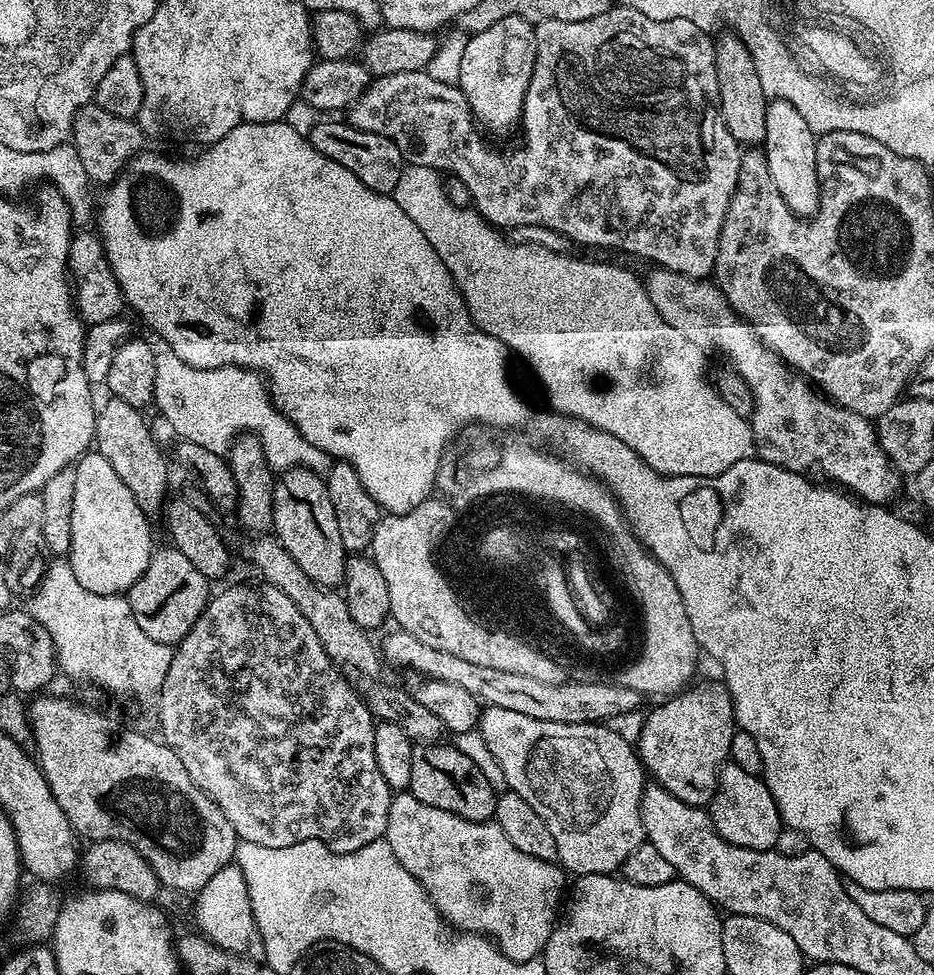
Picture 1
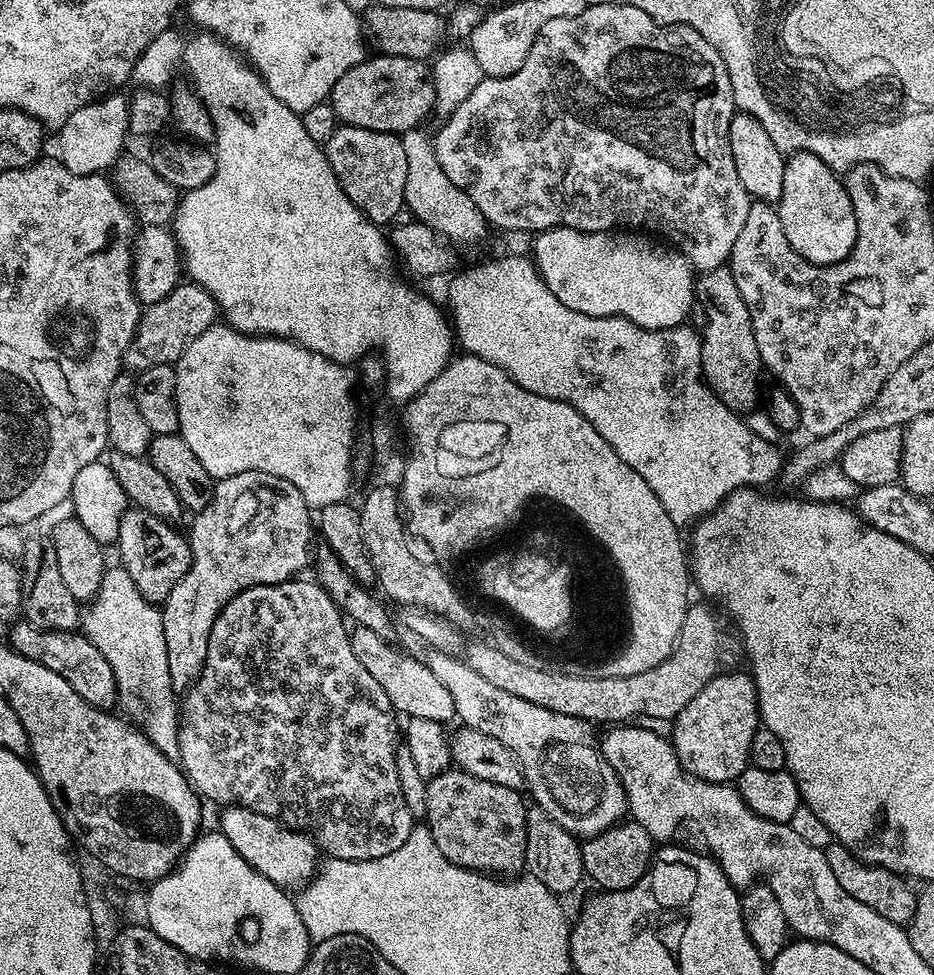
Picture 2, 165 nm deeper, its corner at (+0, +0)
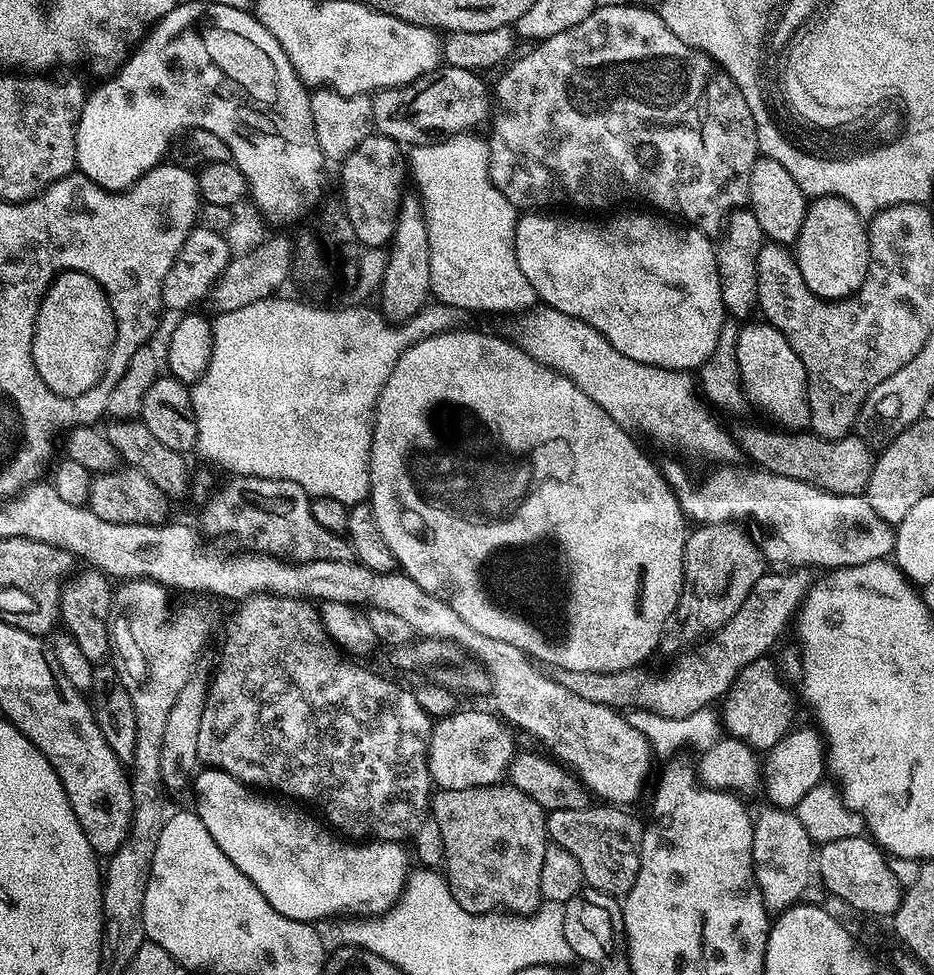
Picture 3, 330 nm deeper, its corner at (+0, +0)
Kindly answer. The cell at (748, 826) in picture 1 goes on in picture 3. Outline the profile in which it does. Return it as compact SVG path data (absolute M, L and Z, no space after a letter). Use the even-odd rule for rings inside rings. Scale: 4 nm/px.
M793 727L762 756L762 786L773 809L794 810L825 779L826 750L815 727Z

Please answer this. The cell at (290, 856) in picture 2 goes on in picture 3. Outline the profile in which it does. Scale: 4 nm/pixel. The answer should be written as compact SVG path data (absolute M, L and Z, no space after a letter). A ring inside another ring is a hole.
M205 767L203 771L204 773L201 776L199 773L194 780L196 815L199 816L202 826L210 830L210 838L218 842L222 854L226 854L226 858L230 858L230 862L234 862L234 866L238 866L238 870L242 870L242 874L246 874L246 878L250 878L250 882L258 886L266 902L270 902L270 906L274 906L278 914L309 922L333 917L343 913L340 911L346 908L365 908L368 911L365 913L379 914L387 911L403 891L410 866L409 853L403 843L390 840L349 842L325 827L319 819L311 820L306 813L279 804L284 803L279 799L269 798L267 795L255 796L256 792L249 785L240 783L219 768Z

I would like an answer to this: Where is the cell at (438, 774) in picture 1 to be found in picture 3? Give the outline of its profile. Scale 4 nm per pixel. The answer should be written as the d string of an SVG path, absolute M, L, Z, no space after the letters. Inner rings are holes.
M507 782L491 784L490 786L474 786L470 790L446 790L441 788L431 793L430 818L434 822L438 822L438 831L442 834L442 846L444 847L442 868L446 873L448 889L454 894L458 906L462 906L462 910L478 913L503 910L508 914L528 916L529 913L536 911L540 907L542 903L540 894L540 887L542 886L542 858L545 857L550 841L548 839L548 817L544 808L538 806L538 802L534 802L534 798L530 798L525 792L518 790L513 784Z

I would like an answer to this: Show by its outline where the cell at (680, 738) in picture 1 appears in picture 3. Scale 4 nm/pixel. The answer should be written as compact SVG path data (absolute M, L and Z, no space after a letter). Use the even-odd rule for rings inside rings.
M759 656L754 662L750 662L736 675L735 682L722 697L722 705L724 704L723 731L729 737L744 741L760 754L775 746L794 724L792 721L792 696L784 689L783 682L776 677L776 668L770 661L768 656Z

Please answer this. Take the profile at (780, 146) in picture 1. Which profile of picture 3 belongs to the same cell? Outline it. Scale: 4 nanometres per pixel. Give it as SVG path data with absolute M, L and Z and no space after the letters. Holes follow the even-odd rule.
M818 196L804 211L804 221L794 245L796 265L806 282L806 286L823 300L841 300L858 291L868 273L868 233L865 217L850 206L841 196Z

